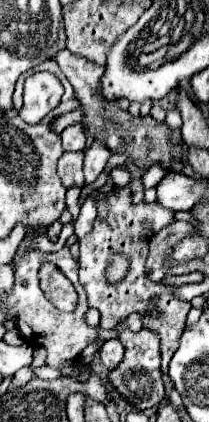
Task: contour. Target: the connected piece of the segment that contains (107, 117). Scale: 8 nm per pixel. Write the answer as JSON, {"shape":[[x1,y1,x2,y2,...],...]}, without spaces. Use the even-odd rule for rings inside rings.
{"shape":[[68,49,64,51,58,51,54,57,52,57,62,73,66,75,66,79,72,83,74,87,74,93,76,93,76,99,82,103,82,111,84,111,84,127,88,129,88,133,102,141,112,153,128,153,128,157,134,161,134,165,138,167,152,167,154,163,164,163,170,171,182,171,182,145,170,145,168,141,168,125,164,123,156,123,150,115,148,117,130,117,126,111,122,111,118,107,118,103,108,103,108,109,106,109,106,103,104,99,100,97,100,89,98,89,98,81,100,81,100,75,104,73,104,67,98,65,98,63,92,63,84,57,76,57,72,55]]}

